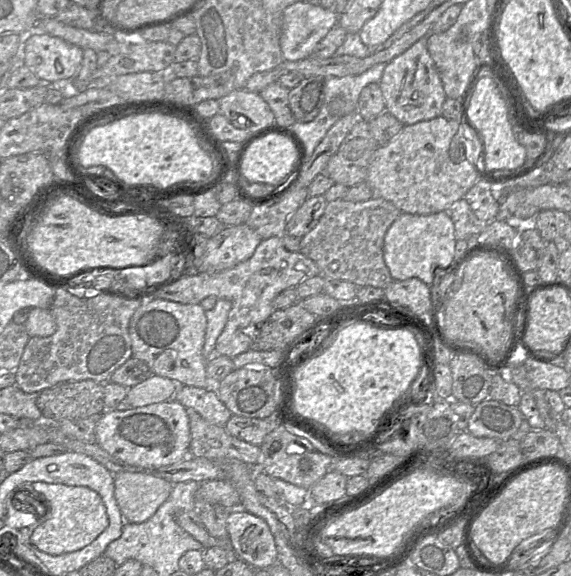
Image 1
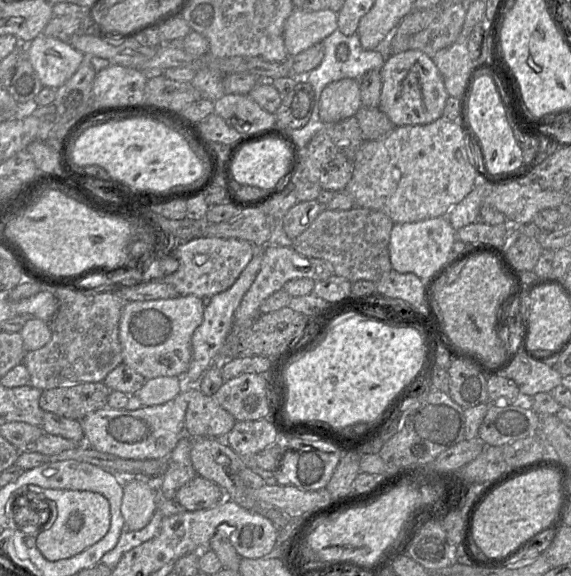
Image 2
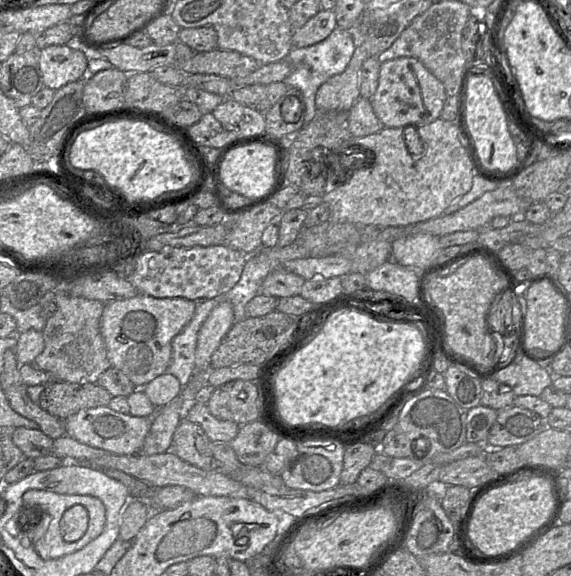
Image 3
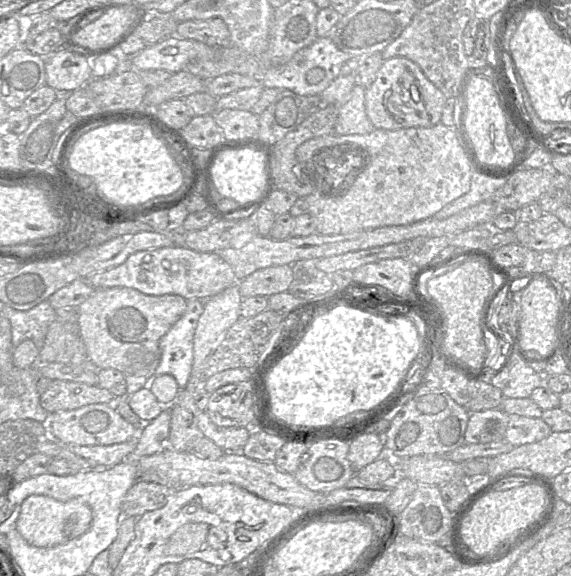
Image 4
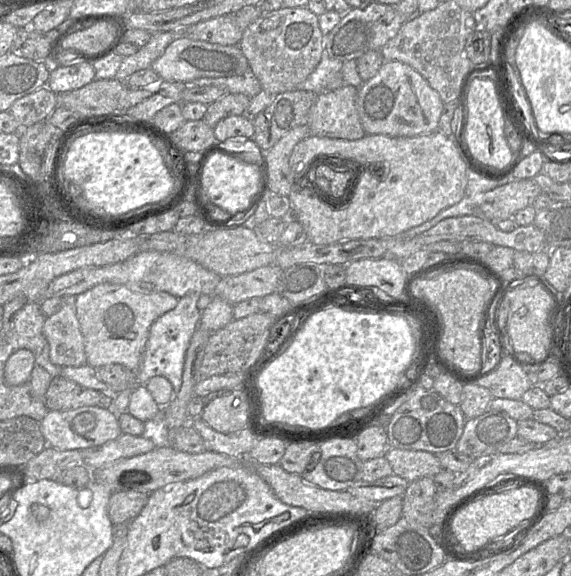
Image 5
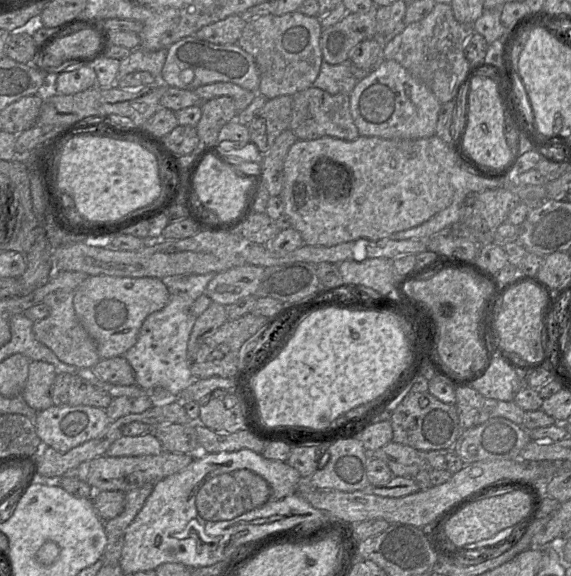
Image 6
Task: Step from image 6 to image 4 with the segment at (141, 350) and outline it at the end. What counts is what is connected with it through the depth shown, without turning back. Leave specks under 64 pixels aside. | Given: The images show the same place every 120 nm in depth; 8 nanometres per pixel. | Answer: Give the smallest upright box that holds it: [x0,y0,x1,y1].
[155,298,204,391]

